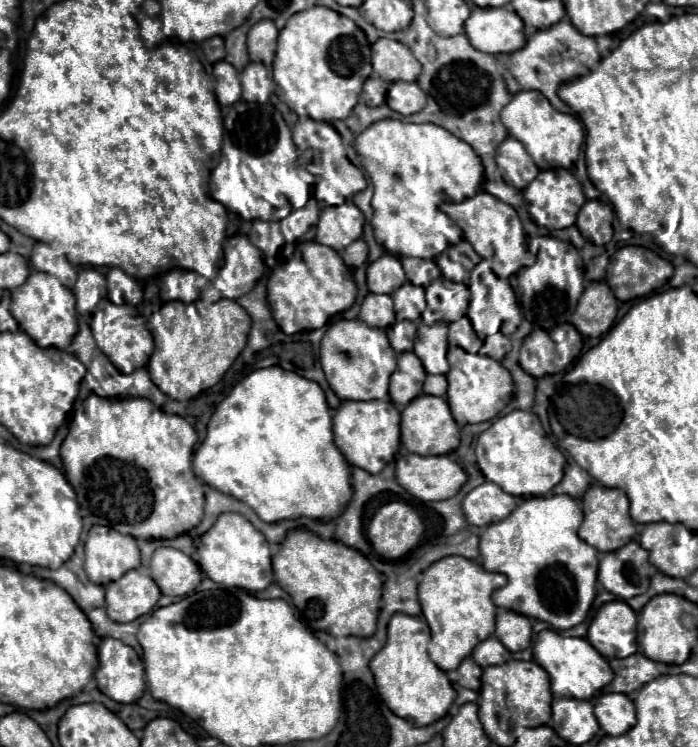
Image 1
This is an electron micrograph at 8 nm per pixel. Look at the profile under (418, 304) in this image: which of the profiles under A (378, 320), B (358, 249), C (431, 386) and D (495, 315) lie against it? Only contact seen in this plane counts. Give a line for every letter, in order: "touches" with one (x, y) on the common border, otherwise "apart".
A: touches (393, 307)
B: apart
C: apart
D: apart

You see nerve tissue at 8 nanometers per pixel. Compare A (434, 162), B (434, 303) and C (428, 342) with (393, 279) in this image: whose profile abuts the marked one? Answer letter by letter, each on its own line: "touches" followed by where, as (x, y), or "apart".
A: touches (392, 253)
B: apart
C: apart

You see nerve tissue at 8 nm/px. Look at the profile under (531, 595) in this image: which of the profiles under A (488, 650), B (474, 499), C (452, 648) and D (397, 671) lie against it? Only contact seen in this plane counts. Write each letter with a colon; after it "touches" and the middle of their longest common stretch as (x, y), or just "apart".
A: apart
B: touches (506, 516)
C: touches (495, 572)
D: apart

